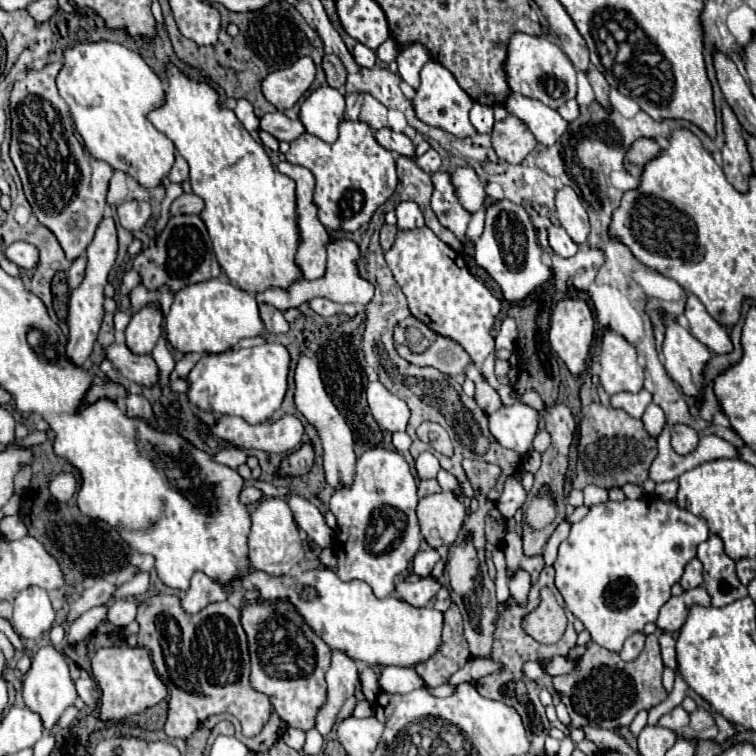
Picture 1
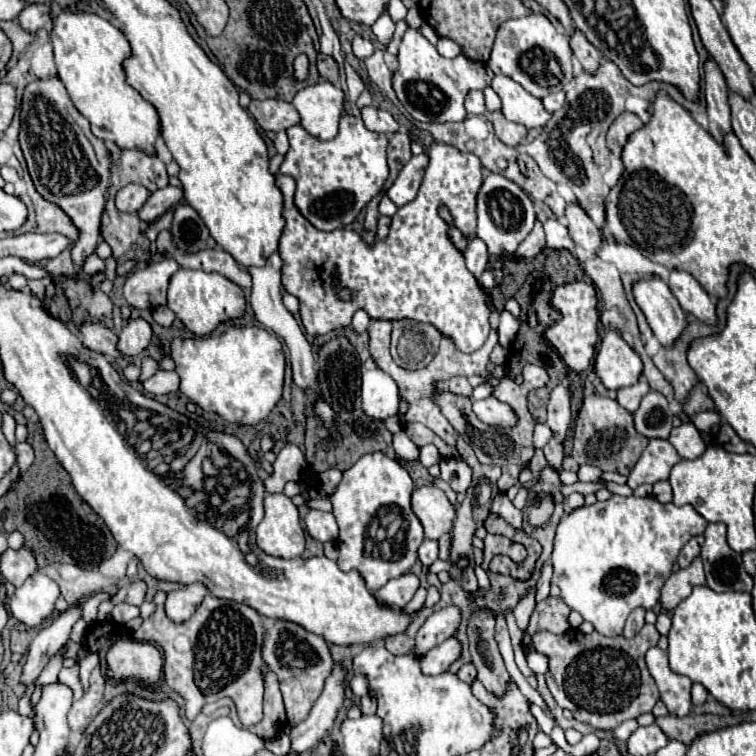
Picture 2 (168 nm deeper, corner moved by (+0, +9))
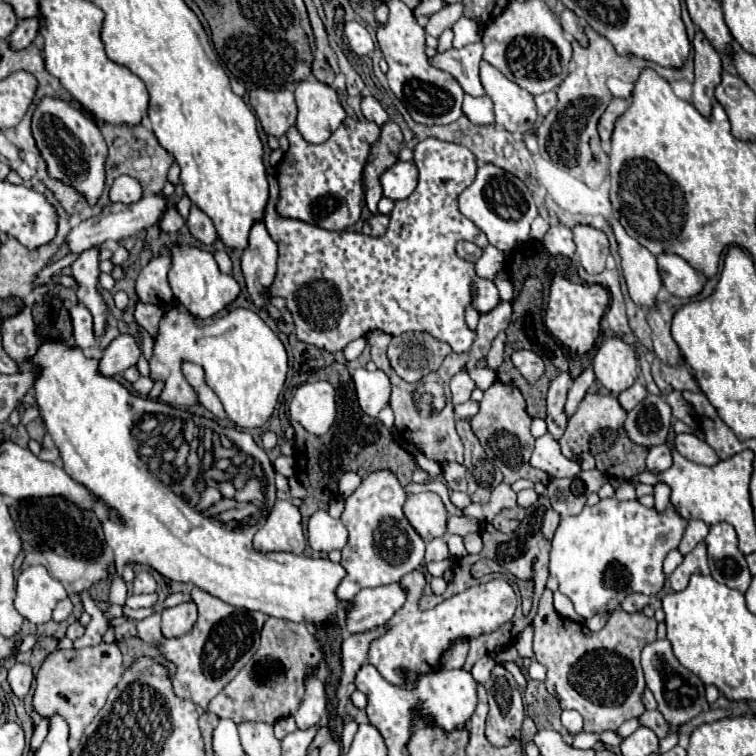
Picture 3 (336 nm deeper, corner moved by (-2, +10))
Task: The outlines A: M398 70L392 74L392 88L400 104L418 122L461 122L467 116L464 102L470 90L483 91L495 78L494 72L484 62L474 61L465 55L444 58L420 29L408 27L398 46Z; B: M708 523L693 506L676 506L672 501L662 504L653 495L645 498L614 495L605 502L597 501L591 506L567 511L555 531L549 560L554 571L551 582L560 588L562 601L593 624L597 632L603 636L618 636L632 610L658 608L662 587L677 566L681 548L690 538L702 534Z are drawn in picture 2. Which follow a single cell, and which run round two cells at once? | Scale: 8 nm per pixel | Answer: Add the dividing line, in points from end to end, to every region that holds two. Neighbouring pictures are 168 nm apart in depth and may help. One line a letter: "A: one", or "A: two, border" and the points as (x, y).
A: one
B: one

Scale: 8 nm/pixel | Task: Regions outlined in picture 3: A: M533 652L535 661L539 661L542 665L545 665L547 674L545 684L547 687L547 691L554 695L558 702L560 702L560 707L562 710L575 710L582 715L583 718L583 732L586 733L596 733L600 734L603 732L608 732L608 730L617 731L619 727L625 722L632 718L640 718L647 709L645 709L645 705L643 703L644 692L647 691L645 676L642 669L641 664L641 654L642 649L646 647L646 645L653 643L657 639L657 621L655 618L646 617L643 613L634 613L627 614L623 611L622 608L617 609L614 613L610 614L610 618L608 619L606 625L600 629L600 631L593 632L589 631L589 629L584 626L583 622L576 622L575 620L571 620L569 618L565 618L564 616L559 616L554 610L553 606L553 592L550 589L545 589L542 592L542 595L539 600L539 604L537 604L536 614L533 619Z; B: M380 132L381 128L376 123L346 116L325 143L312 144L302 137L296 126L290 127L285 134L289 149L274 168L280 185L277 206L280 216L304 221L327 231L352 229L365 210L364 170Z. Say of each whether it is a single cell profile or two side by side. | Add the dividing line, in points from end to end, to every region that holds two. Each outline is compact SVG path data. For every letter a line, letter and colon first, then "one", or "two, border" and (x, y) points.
A: one
B: one

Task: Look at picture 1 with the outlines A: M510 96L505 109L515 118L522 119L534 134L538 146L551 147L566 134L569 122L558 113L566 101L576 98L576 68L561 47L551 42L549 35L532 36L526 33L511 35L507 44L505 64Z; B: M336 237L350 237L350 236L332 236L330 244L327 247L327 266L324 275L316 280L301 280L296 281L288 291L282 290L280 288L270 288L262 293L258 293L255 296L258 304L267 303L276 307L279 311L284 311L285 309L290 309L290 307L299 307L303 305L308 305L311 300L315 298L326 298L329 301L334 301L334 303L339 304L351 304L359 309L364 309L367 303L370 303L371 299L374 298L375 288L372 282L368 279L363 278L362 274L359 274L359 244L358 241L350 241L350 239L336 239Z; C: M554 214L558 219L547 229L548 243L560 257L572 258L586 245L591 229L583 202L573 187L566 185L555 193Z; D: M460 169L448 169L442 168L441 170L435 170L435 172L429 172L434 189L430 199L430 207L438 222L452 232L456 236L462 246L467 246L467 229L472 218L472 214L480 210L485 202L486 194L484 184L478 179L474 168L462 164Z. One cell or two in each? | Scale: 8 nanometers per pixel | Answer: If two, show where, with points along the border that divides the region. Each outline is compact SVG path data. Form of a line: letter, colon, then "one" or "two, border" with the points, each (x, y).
A: two, border (511, 92), (518, 92), (525, 96), (536, 98), (557, 110)
B: one
C: two, border (555, 222), (567, 234), (580, 246)
D: two, border (451, 171), (450, 180), (454, 185), (457, 199), (472, 213)

